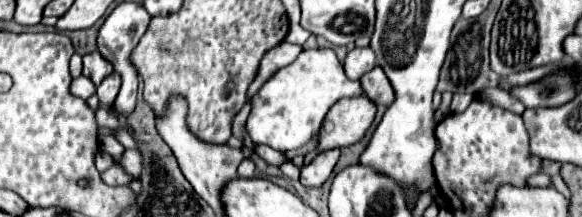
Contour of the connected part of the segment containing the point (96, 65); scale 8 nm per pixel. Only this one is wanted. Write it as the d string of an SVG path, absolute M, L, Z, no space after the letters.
M99 51L83 55L83 75L89 77L95 85L99 85L111 71L111 63Z

